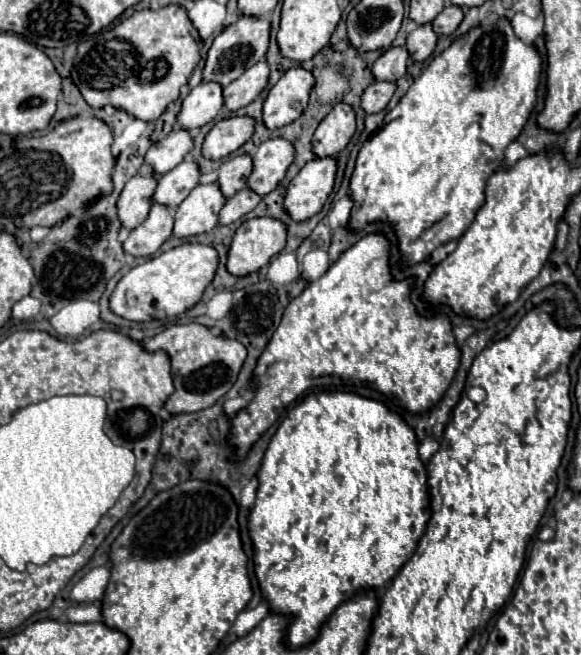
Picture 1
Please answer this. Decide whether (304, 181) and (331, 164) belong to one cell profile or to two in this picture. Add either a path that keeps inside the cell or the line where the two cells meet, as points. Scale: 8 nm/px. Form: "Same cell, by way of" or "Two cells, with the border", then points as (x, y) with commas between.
Same cell, by way of (322, 165)

